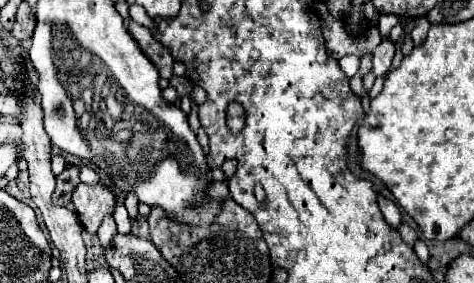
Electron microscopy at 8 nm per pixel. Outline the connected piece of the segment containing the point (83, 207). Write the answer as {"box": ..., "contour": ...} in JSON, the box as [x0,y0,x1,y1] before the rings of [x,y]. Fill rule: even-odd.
{"box":[72,183,116,233],"contour":[[[80,183],[72,195],[72,203],[76,205],[76,213],[88,233],[96,233],[102,219],[110,213],[114,213],[116,197],[114,193],[104,185],[86,185]]]}

